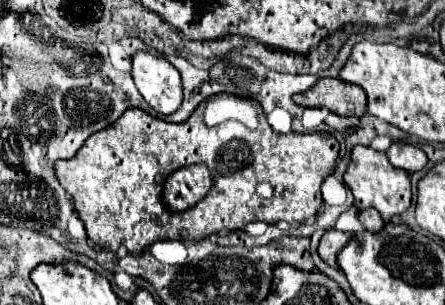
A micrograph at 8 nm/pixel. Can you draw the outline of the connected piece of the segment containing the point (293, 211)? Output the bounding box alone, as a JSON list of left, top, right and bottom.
[55,104,339,252]

